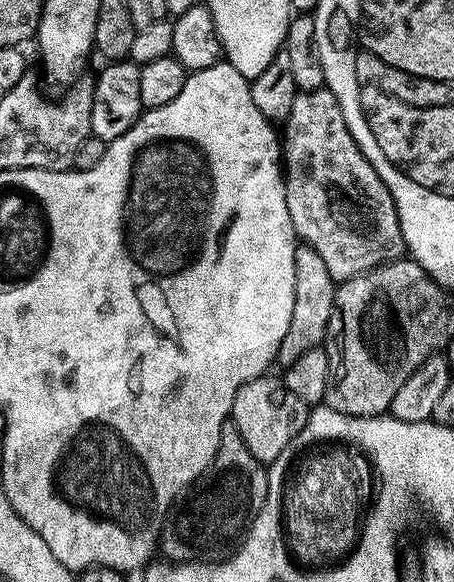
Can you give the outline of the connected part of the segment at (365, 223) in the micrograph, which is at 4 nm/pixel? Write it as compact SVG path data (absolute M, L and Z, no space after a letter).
M328 88L298 91L295 103L291 105L291 114L283 122L283 175L293 230L304 243L313 247L319 258L323 258L327 274L331 274L333 281L350 280L352 276L369 272L388 260L402 259L406 246L399 230L395 202L387 186L383 186L383 178L375 174L371 162L363 158L355 138L351 138L343 110L339 110L339 102Z

